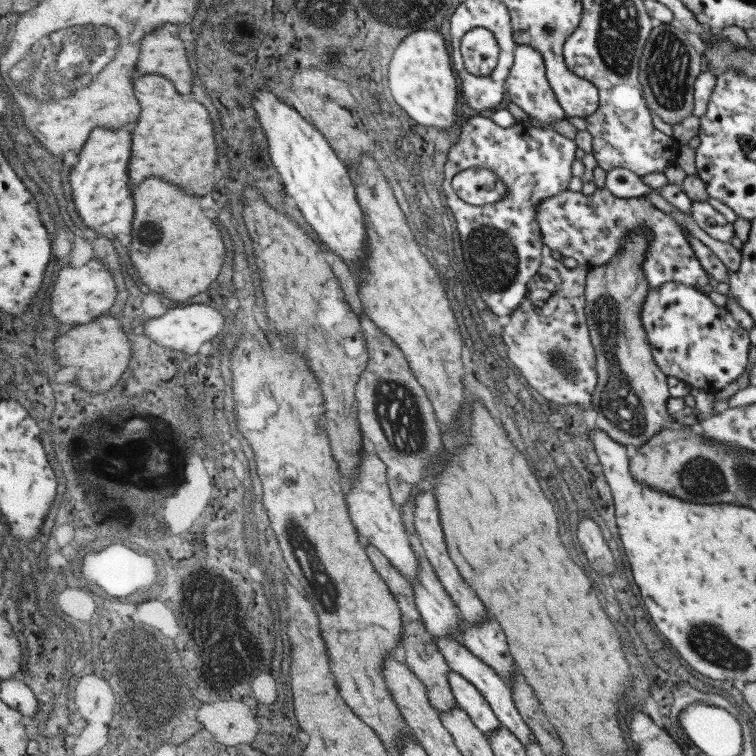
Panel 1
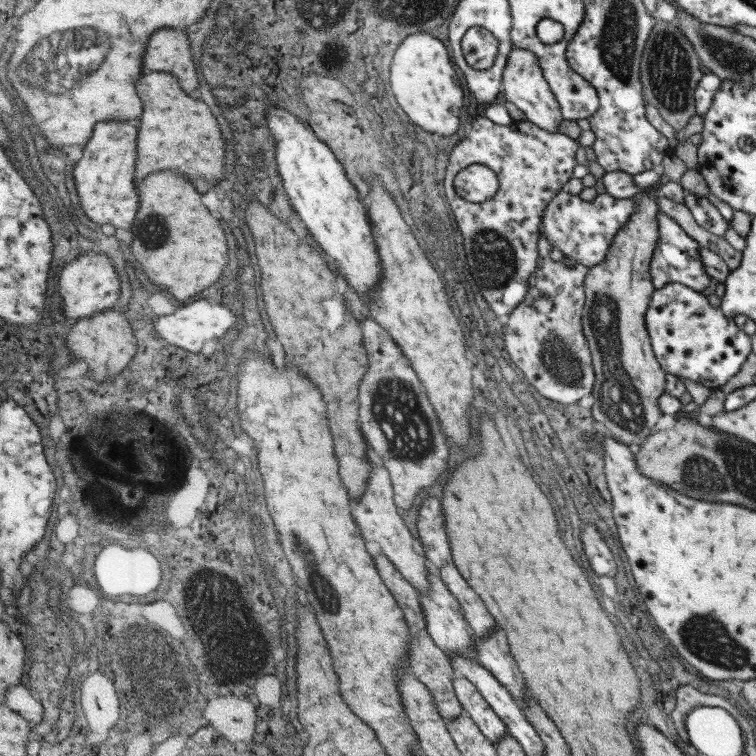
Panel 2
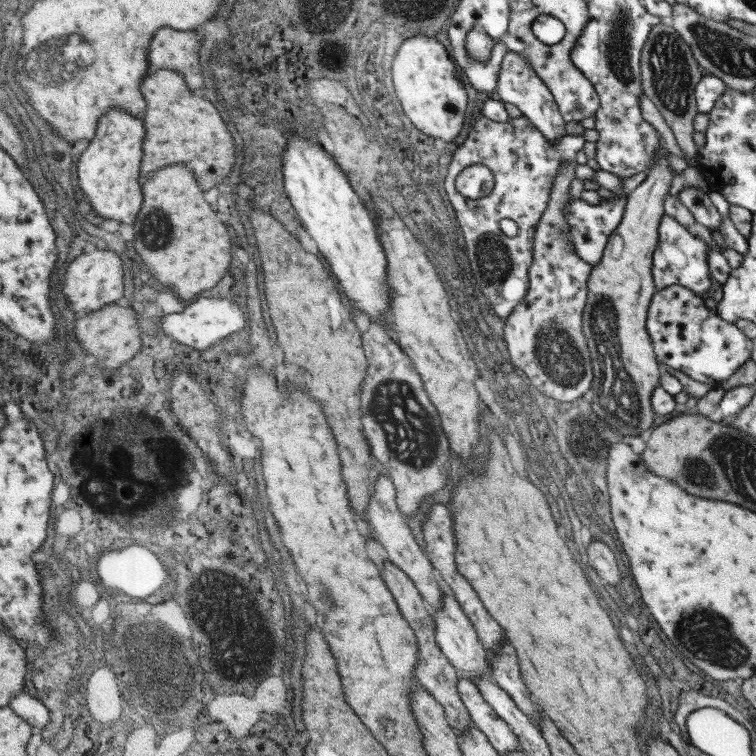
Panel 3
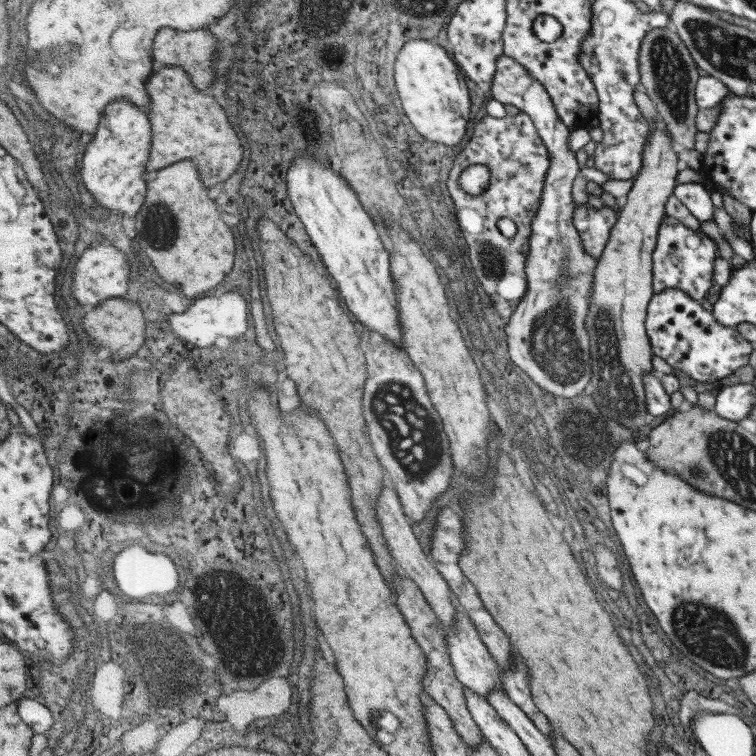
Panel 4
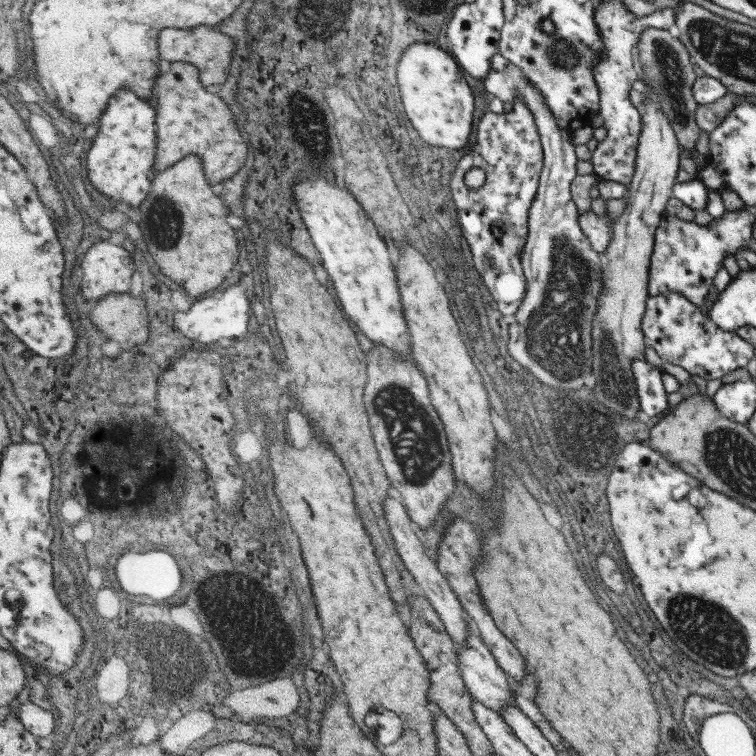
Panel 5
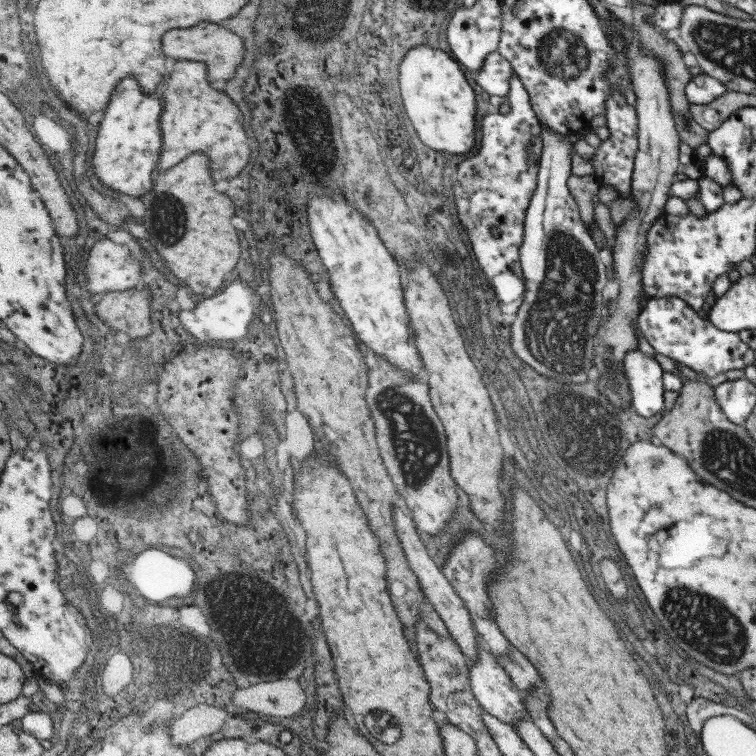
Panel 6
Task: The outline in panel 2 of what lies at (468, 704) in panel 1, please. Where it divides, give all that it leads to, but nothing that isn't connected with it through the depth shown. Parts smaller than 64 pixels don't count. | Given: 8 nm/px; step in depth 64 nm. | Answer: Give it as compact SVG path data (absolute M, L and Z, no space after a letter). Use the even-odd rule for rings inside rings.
M453 676L453 692L463 708L463 712L477 724L477 728L481 730L481 734L495 744L499 744L499 740L503 736L507 736L507 726L501 722L501 718L489 708L489 704L481 698L481 694L477 692L477 688L461 676Z

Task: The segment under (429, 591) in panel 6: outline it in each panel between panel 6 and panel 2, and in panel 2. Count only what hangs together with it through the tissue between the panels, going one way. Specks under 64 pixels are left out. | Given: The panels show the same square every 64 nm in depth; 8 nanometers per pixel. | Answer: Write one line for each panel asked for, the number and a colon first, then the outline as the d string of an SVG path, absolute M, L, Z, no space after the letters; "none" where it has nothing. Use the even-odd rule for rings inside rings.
2: M373 466L367 492L363 494L363 498L359 502L353 502L353 514L355 514L359 528L363 530L365 540L367 542L375 540L381 546L383 554L389 556L393 566L403 574L403 578L415 586L419 596L427 596L431 584L425 580L425 560L413 552L411 534L407 532L403 520L397 514L397 508L393 506L395 498L391 498L391 496L395 496L395 494L391 494L391 486L393 484L389 478L389 470L385 466Z
3: M385 474L379 476L377 488L375 488L375 494L373 494L373 500L371 500L371 506L369 506L367 512L365 512L365 520L369 522L375 540L381 542L383 548L387 550L389 562L393 562L401 572L407 574L407 578L411 578L411 582L413 582L413 584L417 586L417 590L419 590L419 596L423 596L425 604L437 612L437 610L443 606L443 602L441 602L441 590L439 590L439 586L437 586L437 582L435 582L435 576L431 574L431 566L429 566L431 560L427 560L427 558L421 554L421 550L419 550L419 546L415 544L415 540L413 540L413 536L411 536L411 532L409 532L405 520L401 518L401 514L399 514L399 510L397 510L399 506L395 506L395 500L397 500L397 492L393 492L393 486L391 486L389 476L385 476Z
4: M383 488L381 496L379 496L379 522L381 522L383 530L385 530L383 534L385 534L385 538L387 538L391 556L395 558L395 564L405 572L405 576L411 578L411 580L419 586L419 590L423 592L423 598L427 600L427 604L431 606L431 610L435 612L435 616L439 618L439 622L443 624L443 628L447 628L447 632L453 632L453 630L455 630L455 628L453 628L453 624L455 624L455 622L453 622L453 604L451 604L451 600L449 600L447 584L443 582L445 578L441 578L441 576L437 574L439 570L433 568L435 564L431 564L431 562L425 558L425 554L423 554L419 542L415 540L415 536L413 536L413 532L411 532L411 528L409 528L409 522L407 522L407 518L405 518L403 514L405 514L405 512L403 512L403 506L399 506L395 492L393 492L391 488Z
5: M387 498L385 502L385 512L387 512L387 522L389 522L389 528L391 528L391 538L395 542L395 550L399 552L399 558L403 560L403 566L407 568L407 572L413 576L415 584L419 586L419 592L421 596L425 596L431 606L435 608L435 612L439 614L439 618L443 620L443 626L447 630L447 634L451 636L451 640L457 644L457 646L465 646L465 640L467 640L467 622L463 620L465 614L461 614L463 606L461 602L457 602L457 598L453 596L453 592L449 590L447 586L447 580L443 580L443 574L437 572L435 568L435 562L429 560L425 554L423 554L423 546L421 542L417 540L417 536L413 534L411 530L411 518L407 518L409 514L405 514L407 510L403 510L403 506L391 498Z

